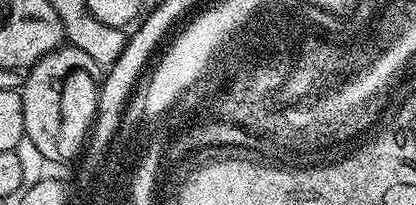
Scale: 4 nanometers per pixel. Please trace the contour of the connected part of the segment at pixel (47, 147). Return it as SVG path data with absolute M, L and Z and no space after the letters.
M63 46L48 53L34 63L34 67L25 73L20 89L22 94L22 109L24 110L24 136L32 140L33 145L47 156L56 156L58 119L61 118L60 98L63 80L68 78L74 69L82 69L93 73L95 64L84 50L73 46Z

